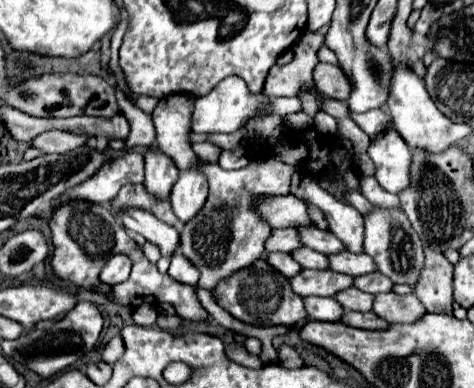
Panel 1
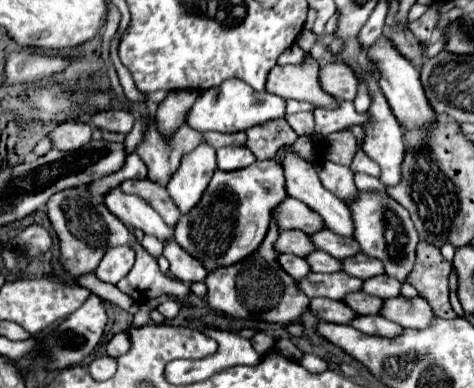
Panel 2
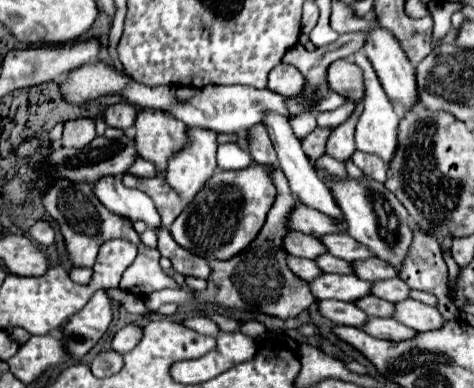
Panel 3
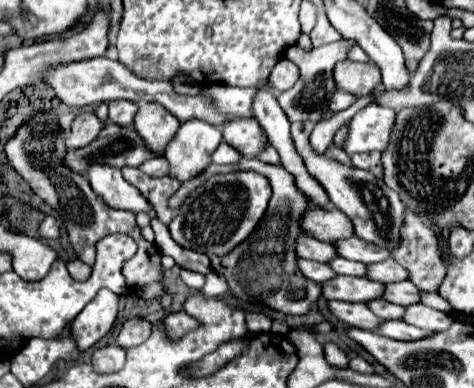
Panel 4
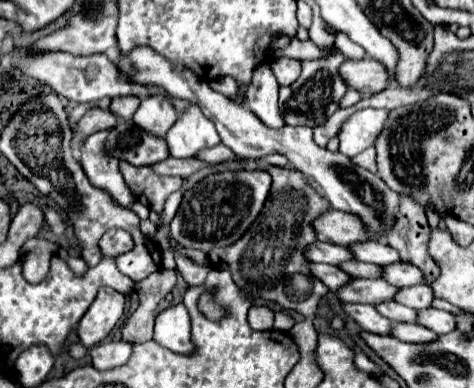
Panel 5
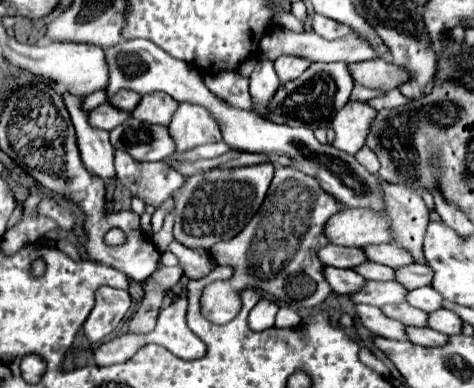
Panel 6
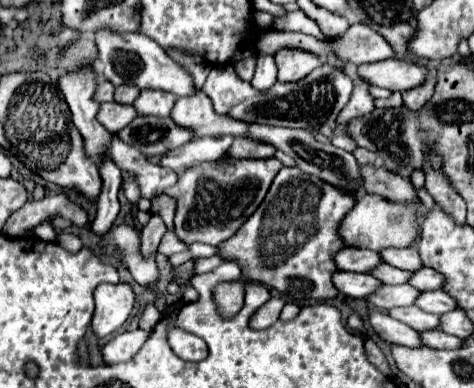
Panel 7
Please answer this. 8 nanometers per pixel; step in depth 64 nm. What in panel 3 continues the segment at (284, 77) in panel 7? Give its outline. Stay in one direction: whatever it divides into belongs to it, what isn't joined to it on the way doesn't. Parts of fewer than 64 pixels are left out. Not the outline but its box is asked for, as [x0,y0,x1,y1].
[268,62,304,96]

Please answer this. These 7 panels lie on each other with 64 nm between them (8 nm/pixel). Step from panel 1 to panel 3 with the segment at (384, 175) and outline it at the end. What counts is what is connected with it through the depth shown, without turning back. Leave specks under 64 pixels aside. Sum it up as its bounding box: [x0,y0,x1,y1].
[354,52,398,160]

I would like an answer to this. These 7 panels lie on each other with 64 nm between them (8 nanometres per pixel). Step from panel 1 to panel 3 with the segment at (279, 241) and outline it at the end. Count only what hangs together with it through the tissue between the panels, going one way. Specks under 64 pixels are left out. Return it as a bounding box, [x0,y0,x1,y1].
[284,232,328,260]

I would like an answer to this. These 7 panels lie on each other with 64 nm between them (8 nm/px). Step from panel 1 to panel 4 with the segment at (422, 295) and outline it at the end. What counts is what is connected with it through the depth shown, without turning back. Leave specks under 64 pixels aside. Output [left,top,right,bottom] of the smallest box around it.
[392,208,444,292]

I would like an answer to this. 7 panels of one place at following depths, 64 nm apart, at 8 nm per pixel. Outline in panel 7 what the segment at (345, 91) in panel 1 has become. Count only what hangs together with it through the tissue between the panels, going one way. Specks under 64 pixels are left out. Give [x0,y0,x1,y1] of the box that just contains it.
[358,60,426,92]

